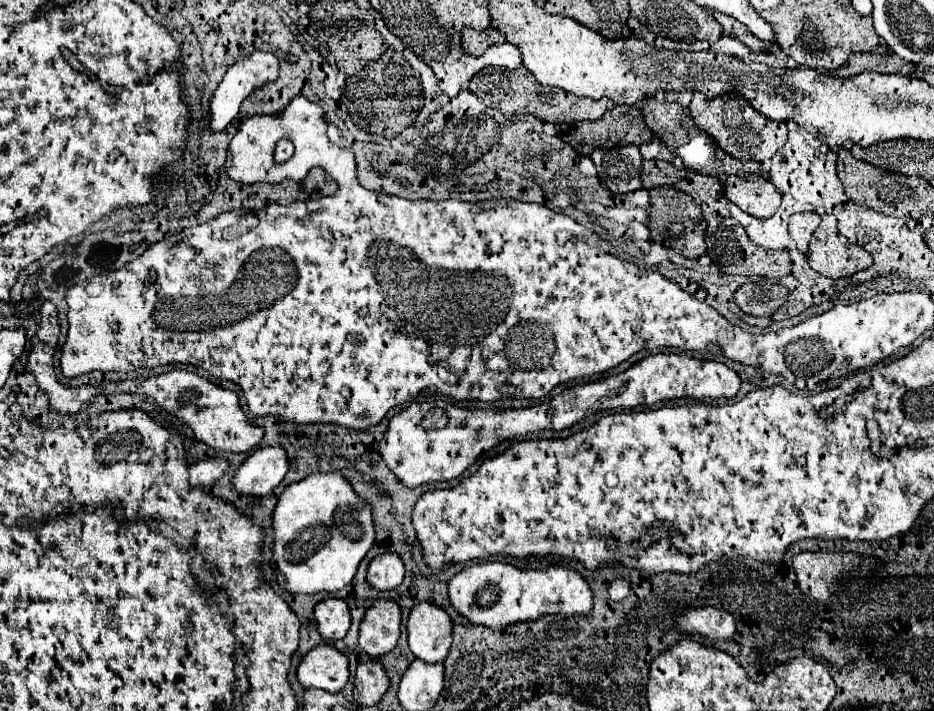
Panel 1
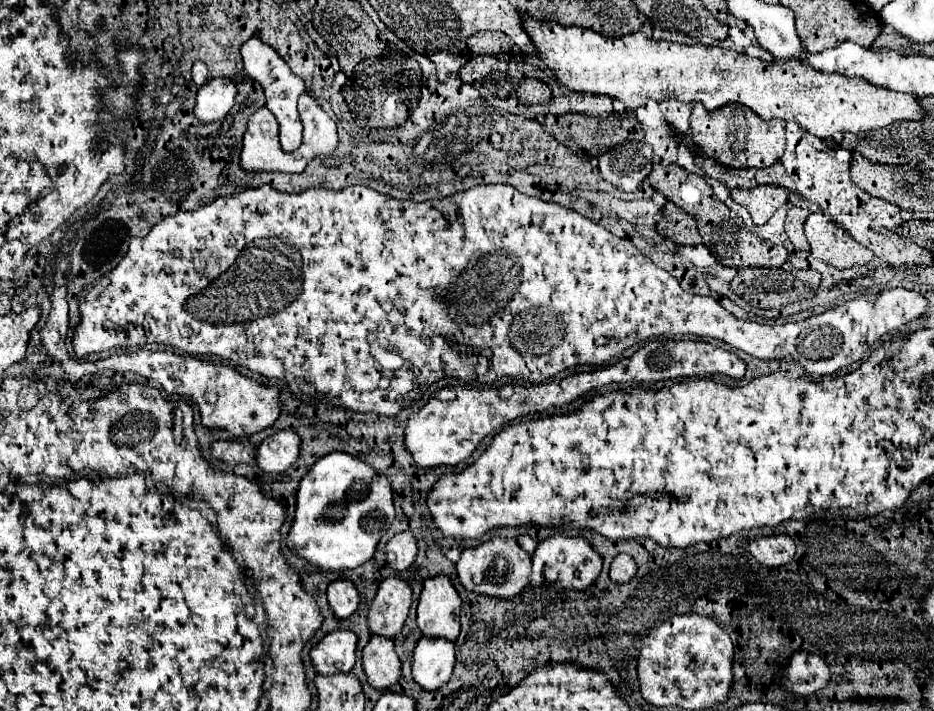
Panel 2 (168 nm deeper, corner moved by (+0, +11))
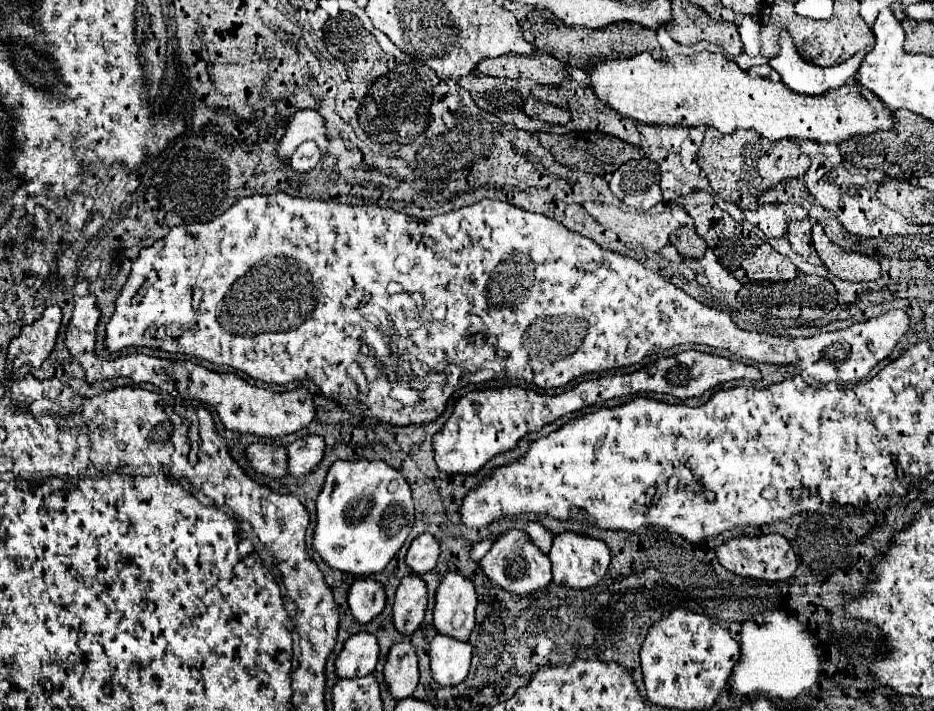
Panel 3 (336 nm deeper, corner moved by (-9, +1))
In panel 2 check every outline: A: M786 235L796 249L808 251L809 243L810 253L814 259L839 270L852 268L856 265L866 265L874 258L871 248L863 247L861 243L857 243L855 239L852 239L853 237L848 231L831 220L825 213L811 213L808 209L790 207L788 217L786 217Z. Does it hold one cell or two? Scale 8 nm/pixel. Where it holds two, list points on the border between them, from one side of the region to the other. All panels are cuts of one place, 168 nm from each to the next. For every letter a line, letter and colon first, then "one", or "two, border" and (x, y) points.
A: two, border (811, 214), (803, 223), (804, 235), (808, 242)

